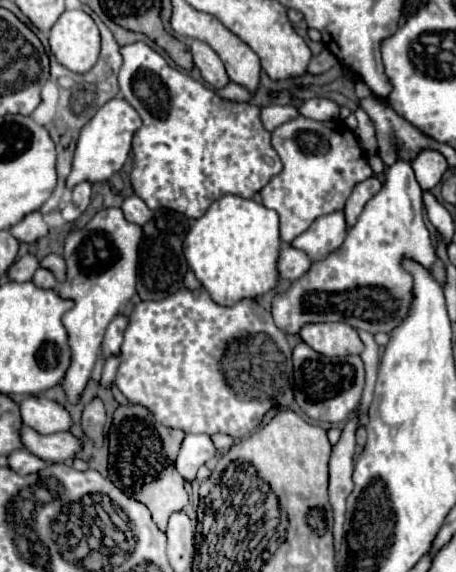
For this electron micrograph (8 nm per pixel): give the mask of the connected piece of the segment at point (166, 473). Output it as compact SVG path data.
M119 405L113 411L113 421L109 429L109 479L149 507L159 529L167 527L171 511L183 509L187 505L185 479L175 471L175 457L183 443L185 433L181 429L171 429L161 425L149 409L143 405Z

